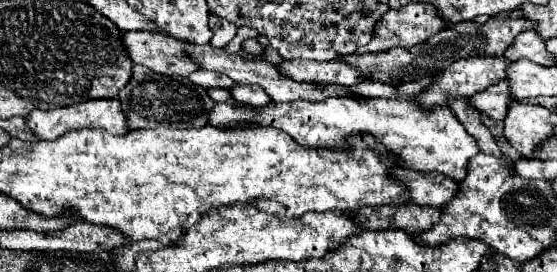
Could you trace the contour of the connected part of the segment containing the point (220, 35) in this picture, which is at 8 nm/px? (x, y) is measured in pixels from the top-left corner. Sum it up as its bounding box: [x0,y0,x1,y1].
[210,16,236,48]

